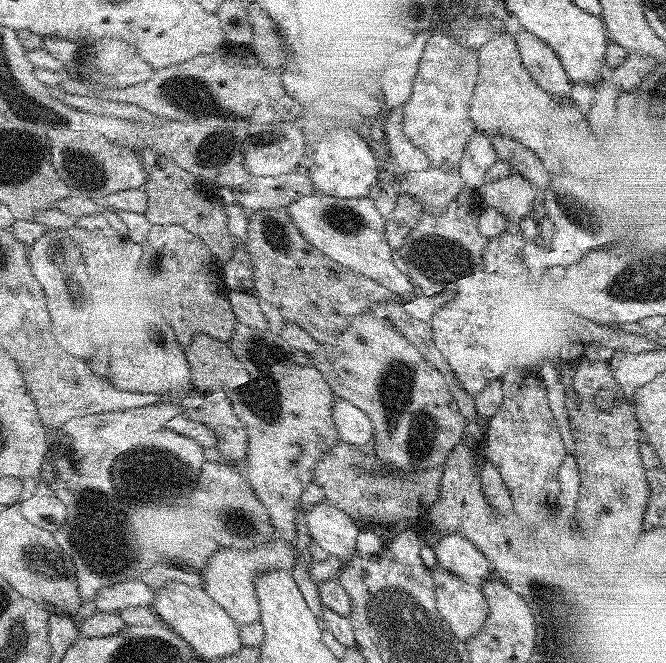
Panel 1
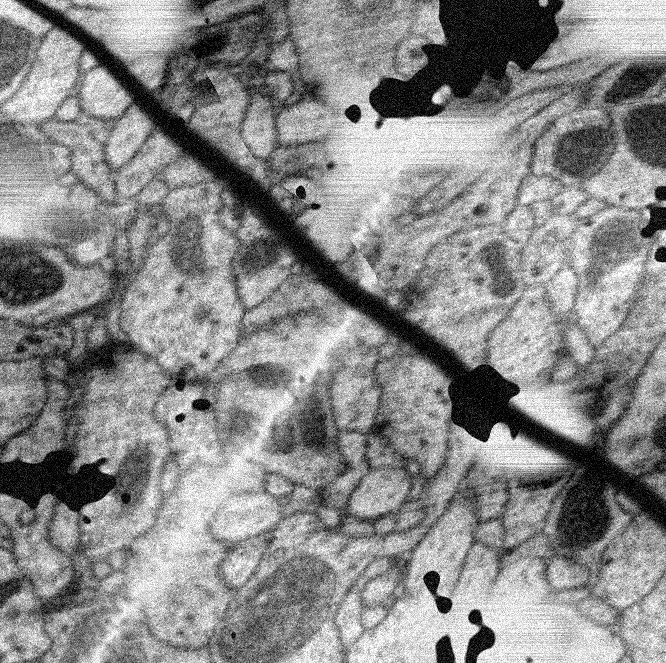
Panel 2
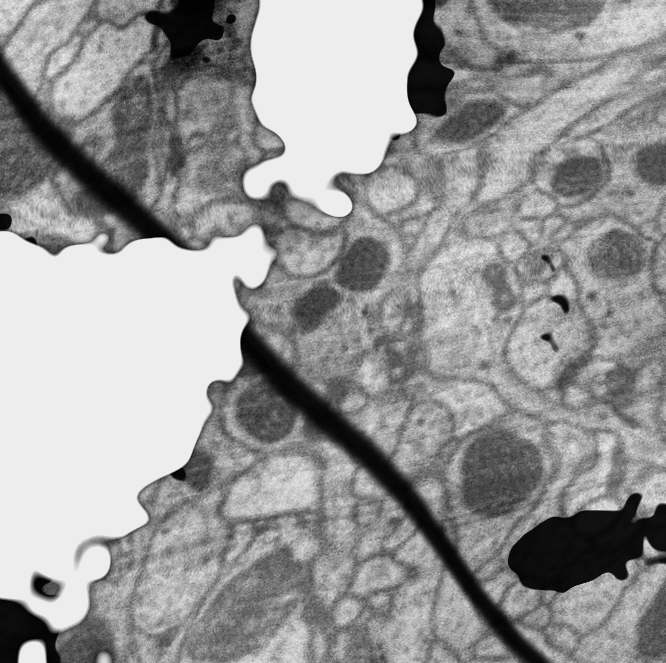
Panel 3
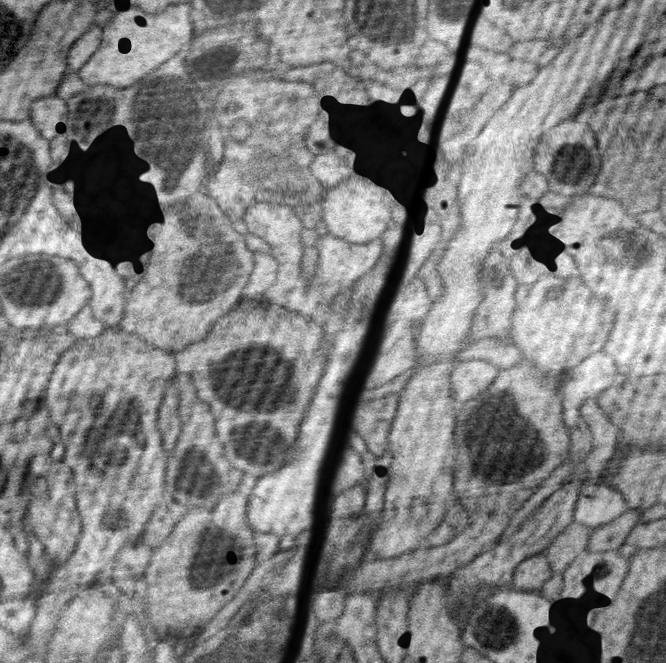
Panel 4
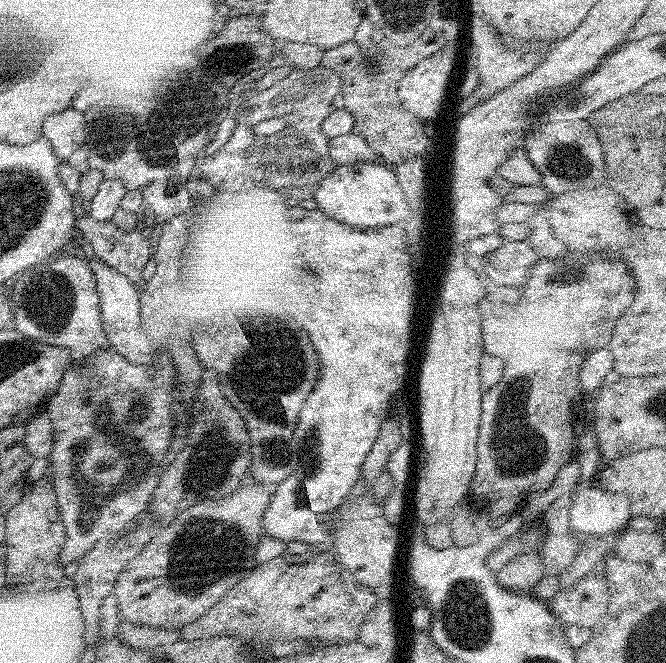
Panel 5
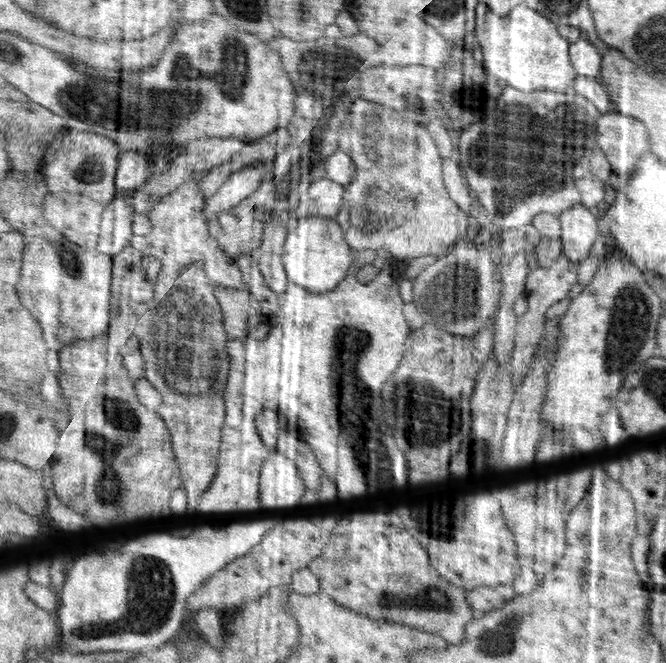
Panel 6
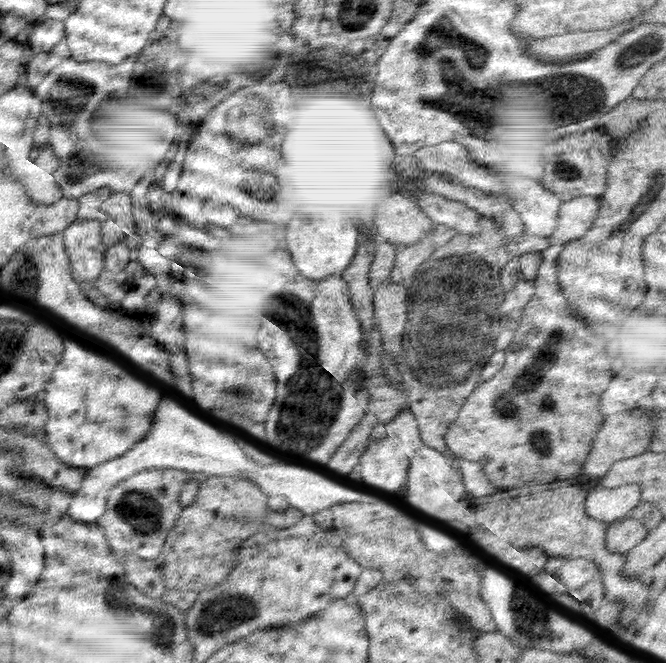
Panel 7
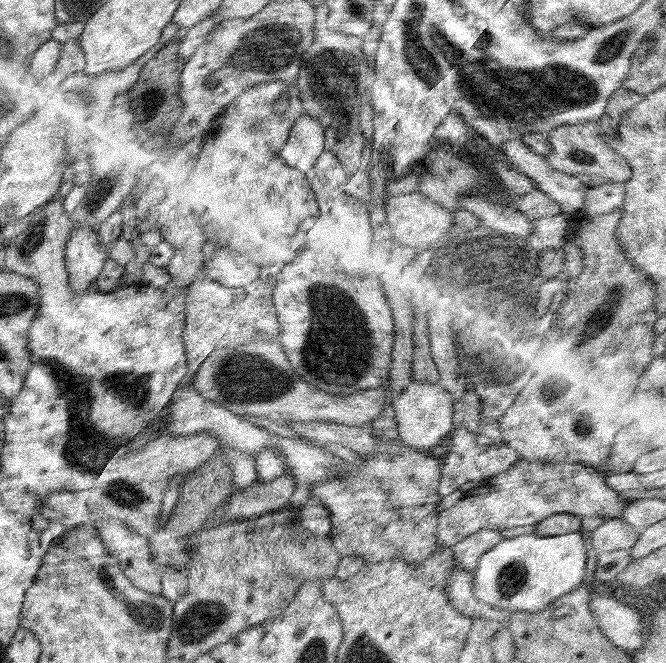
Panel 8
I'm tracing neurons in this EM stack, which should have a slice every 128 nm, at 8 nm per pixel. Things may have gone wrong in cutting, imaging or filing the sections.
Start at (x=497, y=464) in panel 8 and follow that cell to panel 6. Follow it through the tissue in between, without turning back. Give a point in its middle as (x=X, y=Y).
(x=319, y=373)

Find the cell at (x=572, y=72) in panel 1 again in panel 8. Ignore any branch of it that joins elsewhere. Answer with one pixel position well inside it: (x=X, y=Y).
(x=129, y=25)

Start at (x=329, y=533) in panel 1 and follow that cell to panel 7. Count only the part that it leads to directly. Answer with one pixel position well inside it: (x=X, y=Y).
(x=385, y=464)

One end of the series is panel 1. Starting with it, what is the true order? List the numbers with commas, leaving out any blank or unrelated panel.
1, 2, 3, 4, 5, 6, 7, 8

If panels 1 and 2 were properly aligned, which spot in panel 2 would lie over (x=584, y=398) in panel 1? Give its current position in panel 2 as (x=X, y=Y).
(x=54, y=414)

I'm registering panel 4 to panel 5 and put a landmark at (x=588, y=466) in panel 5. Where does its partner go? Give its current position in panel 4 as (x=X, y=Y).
(x=597, y=464)

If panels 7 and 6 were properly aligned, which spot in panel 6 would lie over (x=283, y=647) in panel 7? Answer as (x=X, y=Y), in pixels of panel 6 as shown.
(x=389, y=639)

